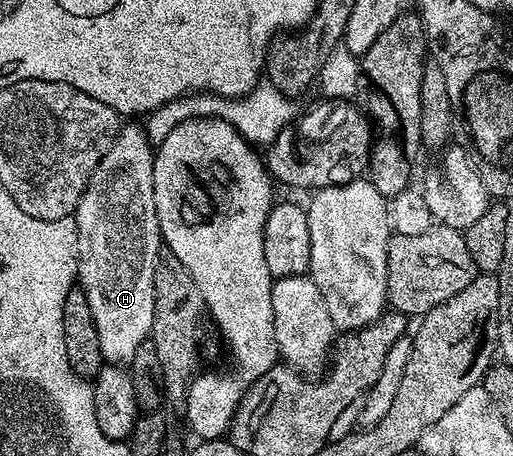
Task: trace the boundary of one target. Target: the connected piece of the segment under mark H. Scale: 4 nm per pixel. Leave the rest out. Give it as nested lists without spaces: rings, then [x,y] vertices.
[[[122,126],[111,149],[107,149],[91,173],[77,210],[71,216],[77,226],[76,282],[87,297],[87,305],[91,305],[91,317],[95,317],[95,333],[99,335],[101,357],[109,365],[128,365],[135,357],[135,349],[147,342],[153,329],[155,265],[157,256],[163,251],[161,230],[155,213],[154,154],[144,126]]]

